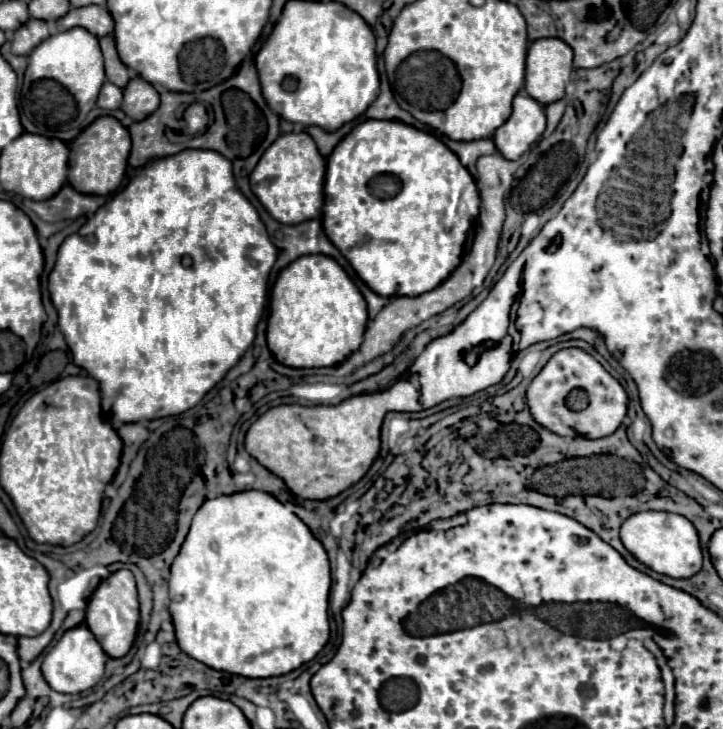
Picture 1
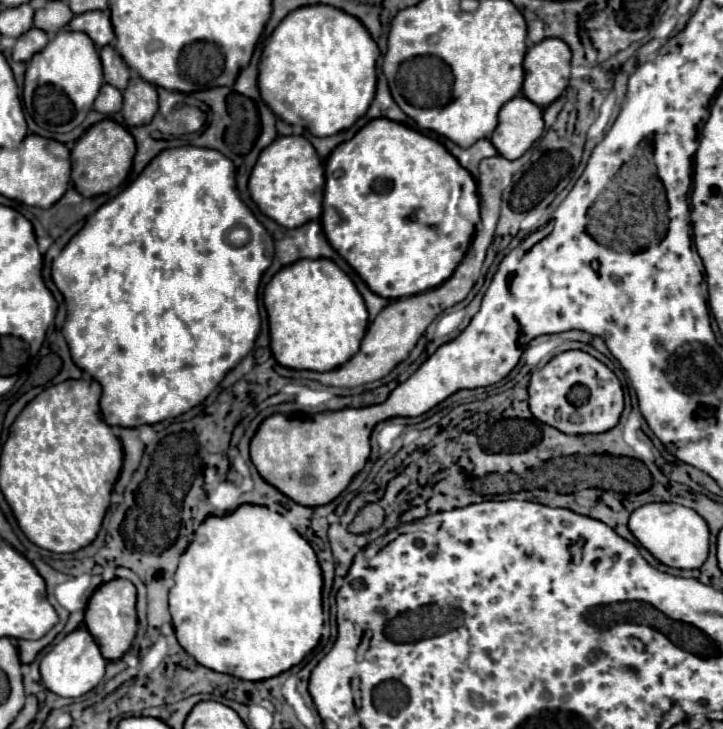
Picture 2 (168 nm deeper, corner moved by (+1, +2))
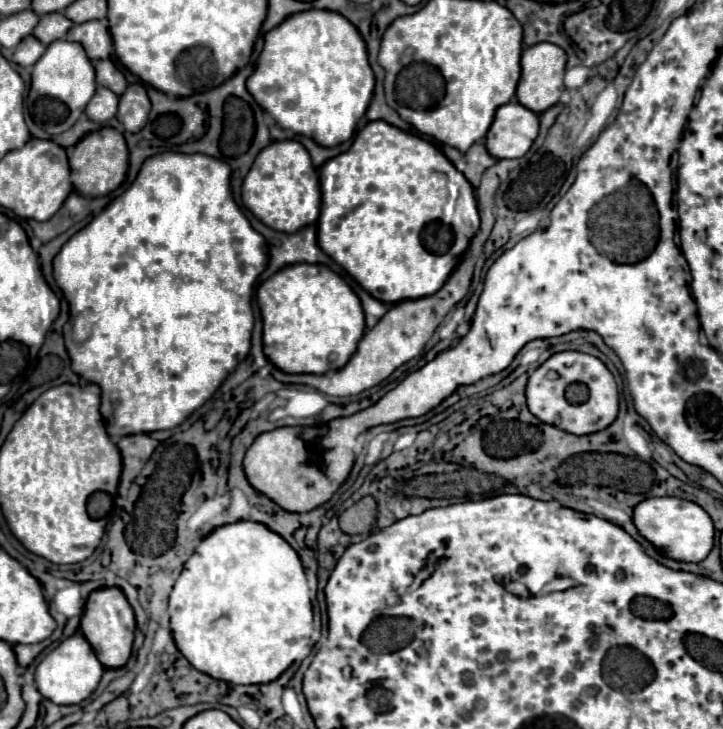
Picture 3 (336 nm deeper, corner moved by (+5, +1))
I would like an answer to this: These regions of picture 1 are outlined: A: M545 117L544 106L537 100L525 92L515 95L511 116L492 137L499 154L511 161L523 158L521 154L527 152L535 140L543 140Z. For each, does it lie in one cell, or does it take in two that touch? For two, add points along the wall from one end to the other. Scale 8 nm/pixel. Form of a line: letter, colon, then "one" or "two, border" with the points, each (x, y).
A: one

